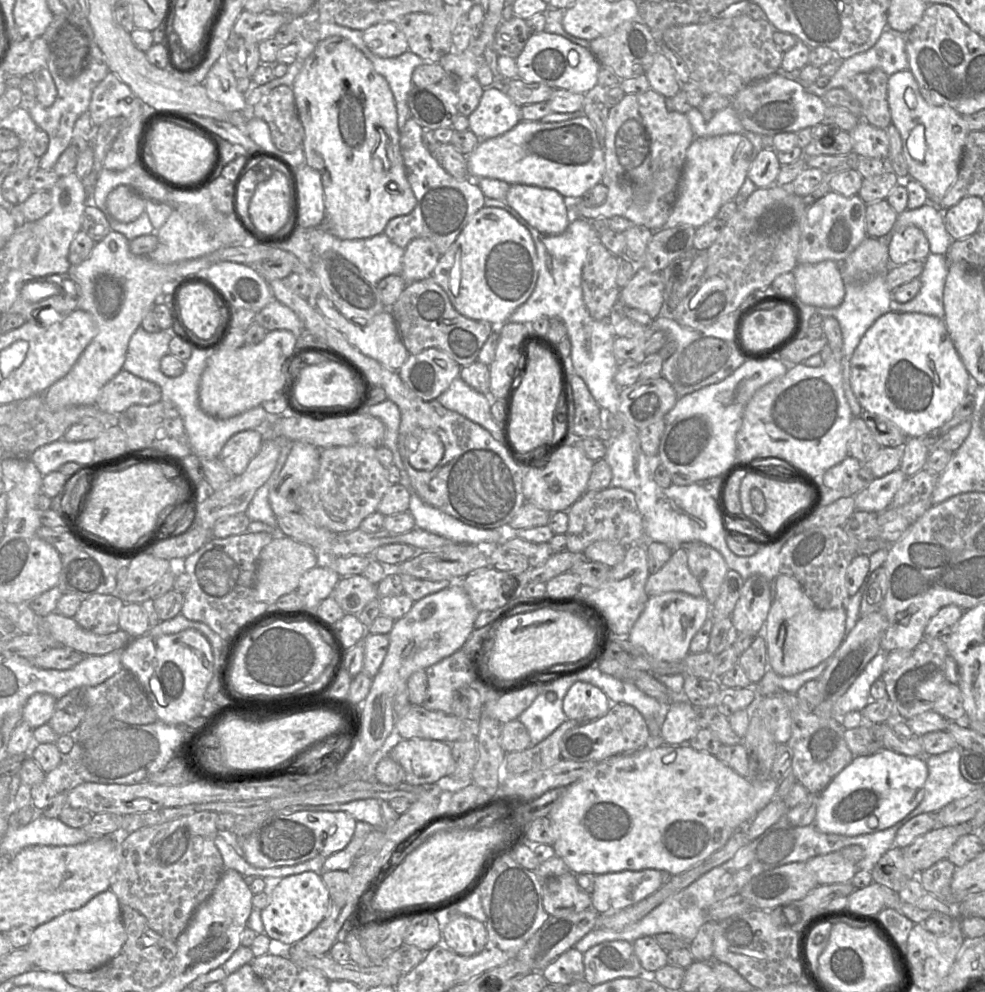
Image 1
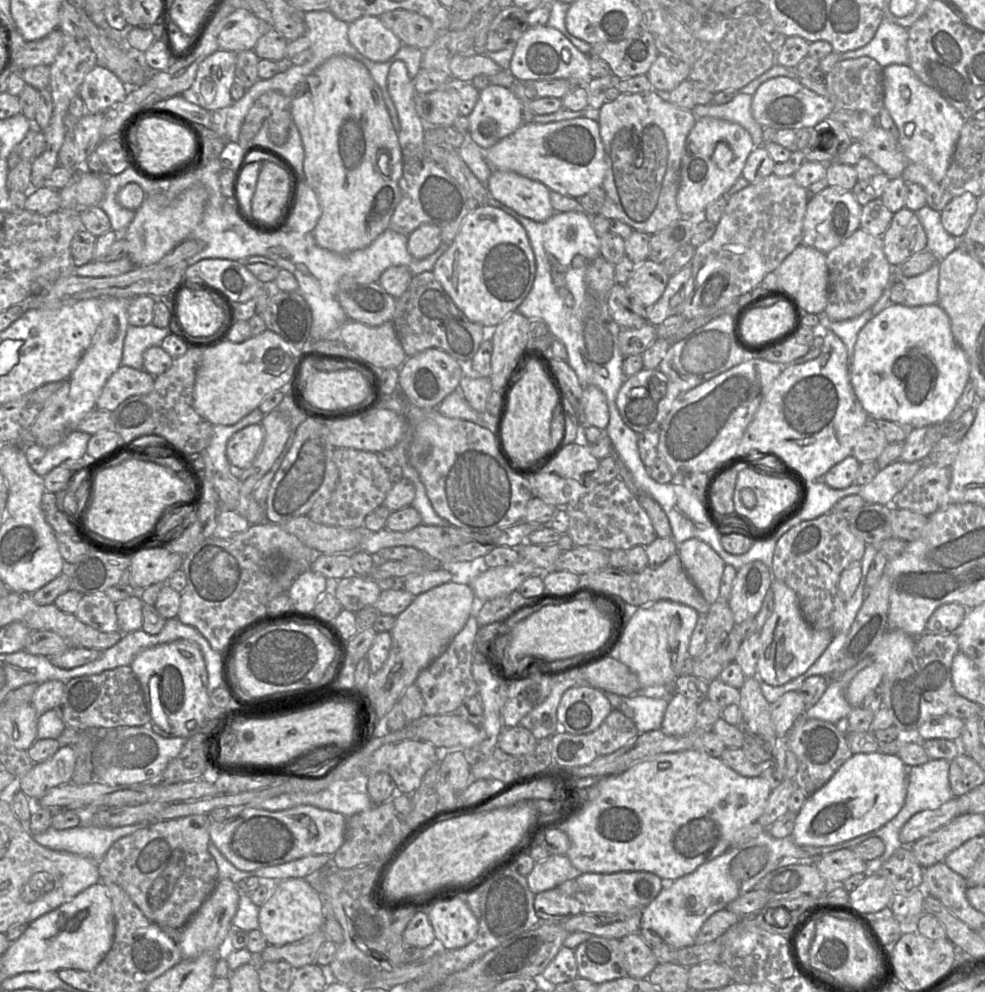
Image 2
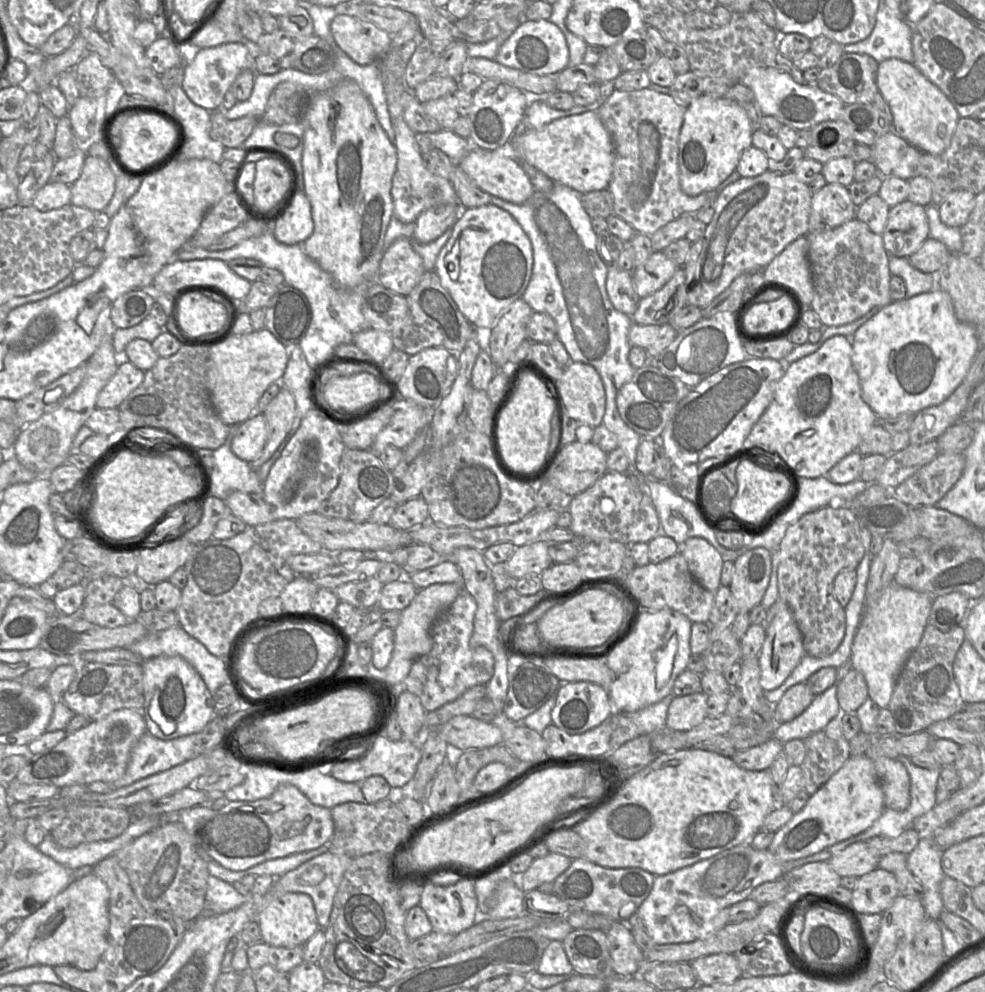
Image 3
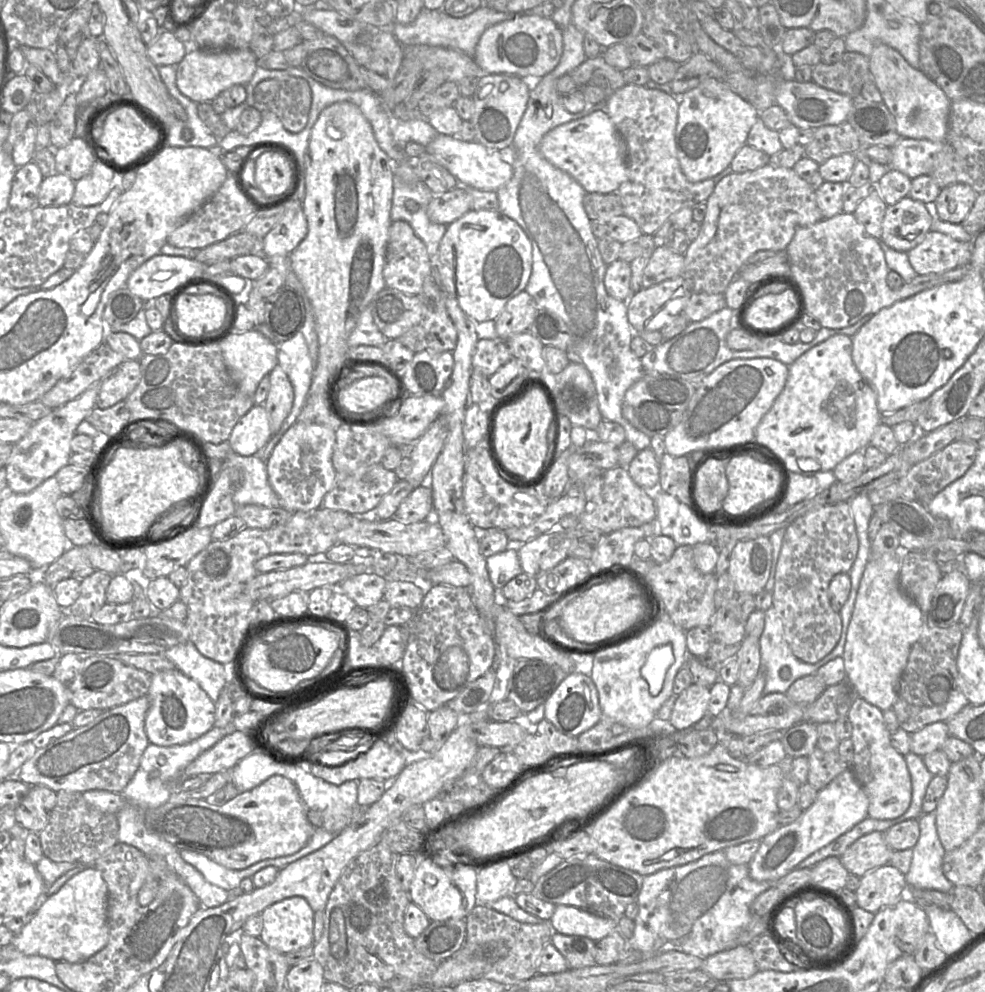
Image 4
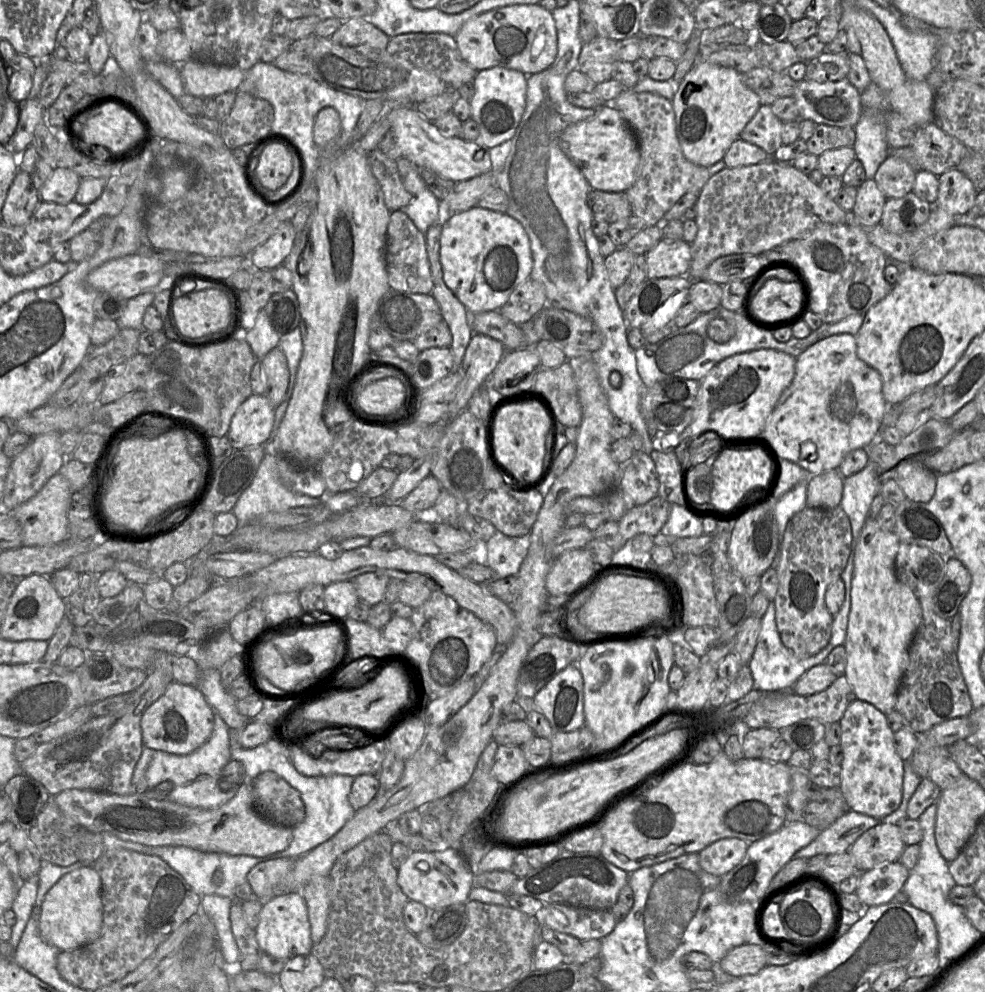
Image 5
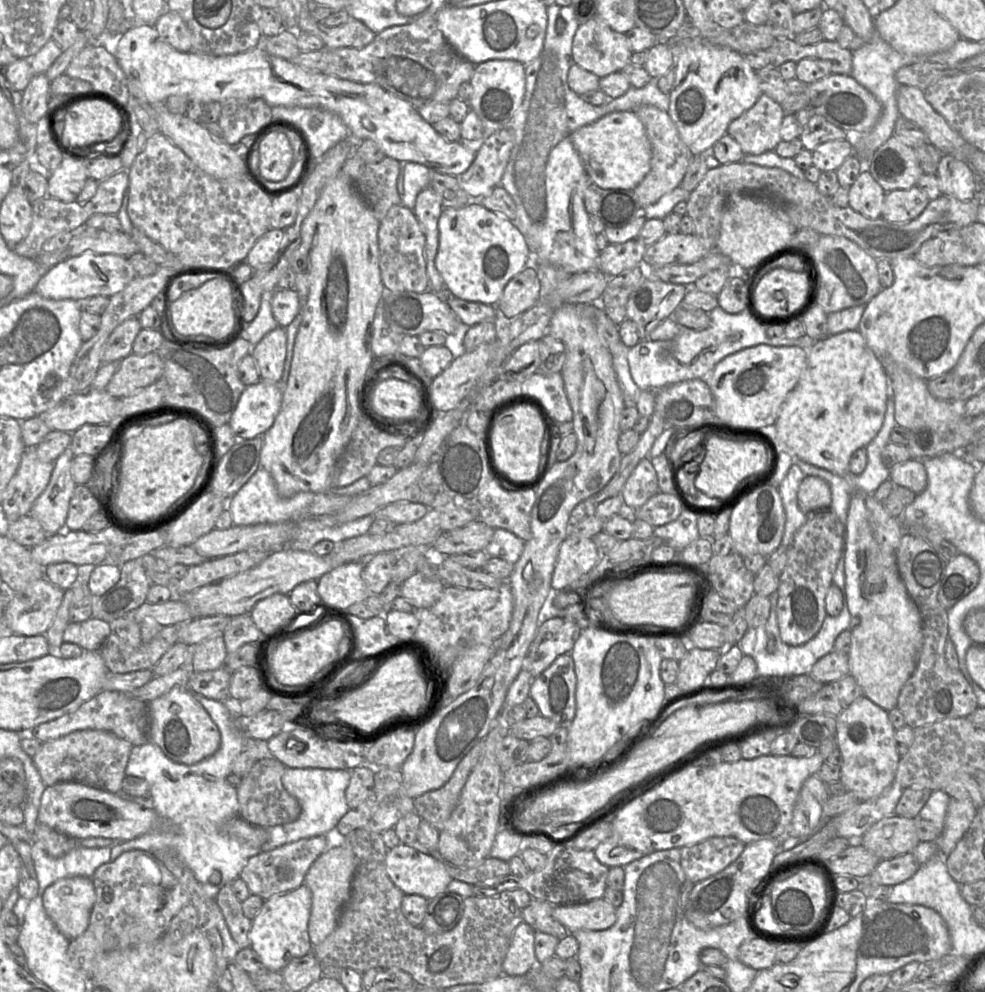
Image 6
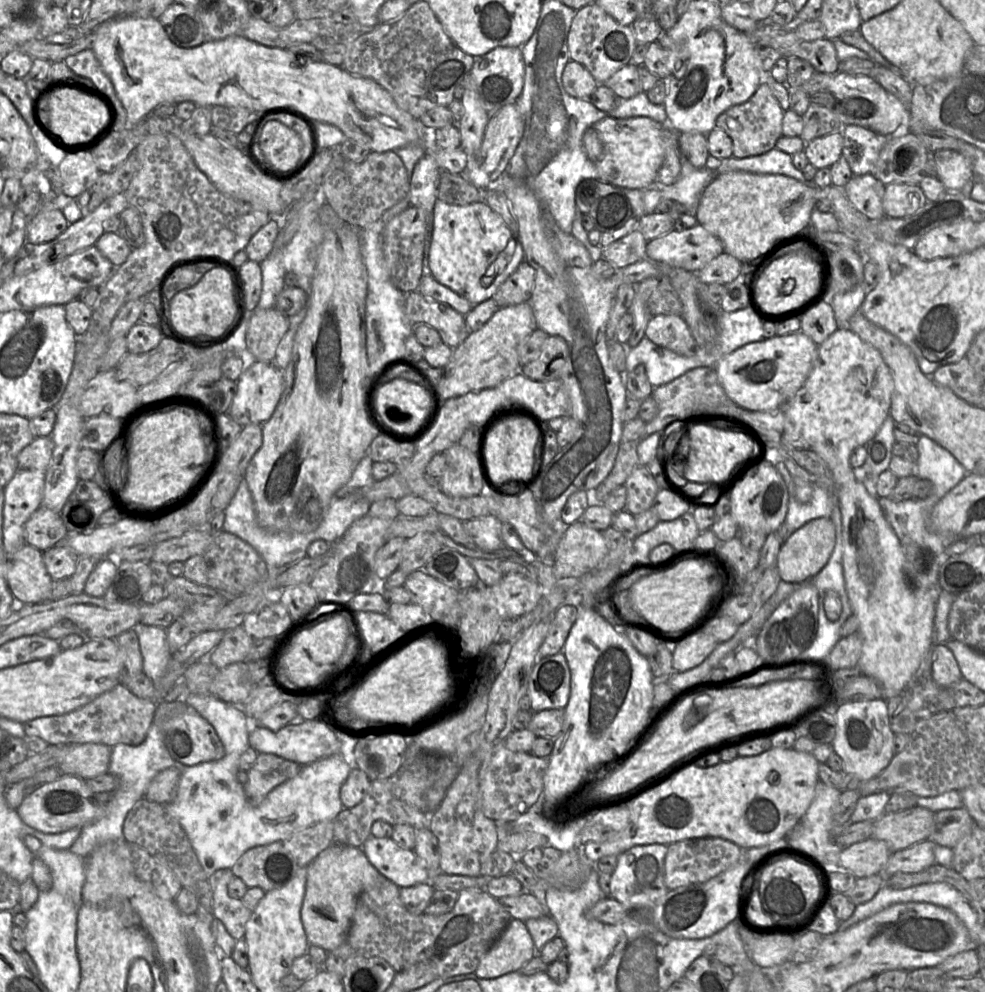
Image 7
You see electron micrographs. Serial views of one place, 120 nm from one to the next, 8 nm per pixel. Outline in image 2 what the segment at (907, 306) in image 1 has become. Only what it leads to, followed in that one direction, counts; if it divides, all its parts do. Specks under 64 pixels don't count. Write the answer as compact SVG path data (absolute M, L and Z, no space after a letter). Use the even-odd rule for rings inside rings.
M939 261L926 272L913 276L895 276L894 281L900 281L905 287L905 298L900 304L914 307L935 304L938 299Z

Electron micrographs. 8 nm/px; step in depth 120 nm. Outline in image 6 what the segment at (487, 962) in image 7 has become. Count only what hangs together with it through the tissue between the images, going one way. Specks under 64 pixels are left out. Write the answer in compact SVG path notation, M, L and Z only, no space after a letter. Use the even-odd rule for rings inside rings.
M525 922L514 930L511 944L502 964L502 975L524 976L536 966L535 931Z

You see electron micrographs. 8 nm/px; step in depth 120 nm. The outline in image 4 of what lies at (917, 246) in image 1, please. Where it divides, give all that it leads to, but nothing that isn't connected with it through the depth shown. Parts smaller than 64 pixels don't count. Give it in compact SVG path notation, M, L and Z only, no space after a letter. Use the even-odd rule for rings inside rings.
M910 196L902 198L887 206L881 240L890 248L907 253L931 231L934 217L930 206Z

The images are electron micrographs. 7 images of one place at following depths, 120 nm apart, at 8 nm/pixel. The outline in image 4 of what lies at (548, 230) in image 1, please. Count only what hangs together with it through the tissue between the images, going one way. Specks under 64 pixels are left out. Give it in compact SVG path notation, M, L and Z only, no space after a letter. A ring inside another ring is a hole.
M438 134L425 149L465 187L497 191L513 175L512 165L502 160L499 150L487 148L476 141L465 142L458 136Z

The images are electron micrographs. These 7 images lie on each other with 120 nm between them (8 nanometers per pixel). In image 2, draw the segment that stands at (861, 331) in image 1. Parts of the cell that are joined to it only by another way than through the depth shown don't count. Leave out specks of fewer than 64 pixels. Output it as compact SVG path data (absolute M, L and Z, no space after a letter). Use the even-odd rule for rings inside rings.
M871 308L867 309L860 315L843 320L843 321L832 321L825 313L817 315L820 324L823 325L828 331L835 333L844 343L848 353L848 369L850 377L850 364L853 359L854 346L857 340L857 336L862 327L873 317Z

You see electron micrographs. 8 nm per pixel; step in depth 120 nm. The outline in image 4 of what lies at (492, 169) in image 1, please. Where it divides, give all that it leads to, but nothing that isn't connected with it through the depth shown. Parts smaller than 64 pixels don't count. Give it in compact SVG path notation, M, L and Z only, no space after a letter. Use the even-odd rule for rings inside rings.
M595 111L553 128L543 136L539 151L548 162L573 177L587 193L614 193L627 178L624 142L604 111Z

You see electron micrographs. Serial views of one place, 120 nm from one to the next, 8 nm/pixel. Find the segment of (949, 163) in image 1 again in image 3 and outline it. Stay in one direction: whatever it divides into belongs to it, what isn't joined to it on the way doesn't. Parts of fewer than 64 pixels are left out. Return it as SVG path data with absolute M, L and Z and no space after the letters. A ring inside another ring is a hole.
M886 59L878 63L876 82L890 107L896 134L922 153L939 155L949 147L960 116L946 95L914 63Z

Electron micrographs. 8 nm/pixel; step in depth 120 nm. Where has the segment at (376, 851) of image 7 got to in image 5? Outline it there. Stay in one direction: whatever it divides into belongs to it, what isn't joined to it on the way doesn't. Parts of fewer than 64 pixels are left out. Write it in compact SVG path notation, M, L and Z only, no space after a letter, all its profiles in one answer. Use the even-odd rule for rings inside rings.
M447 848L435 852L411 852L397 869L397 882L409 900L419 902L432 911L456 903L466 903L474 886L474 874L457 849Z

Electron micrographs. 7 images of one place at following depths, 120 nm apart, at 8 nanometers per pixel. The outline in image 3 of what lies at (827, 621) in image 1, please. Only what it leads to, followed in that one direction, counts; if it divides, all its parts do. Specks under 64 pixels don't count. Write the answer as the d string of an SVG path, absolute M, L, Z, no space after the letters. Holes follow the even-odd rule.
M779 597L777 600L777 612L766 630L766 637L758 655L760 666L759 682L763 690L770 691L779 687L805 655L802 634L793 613L786 601Z

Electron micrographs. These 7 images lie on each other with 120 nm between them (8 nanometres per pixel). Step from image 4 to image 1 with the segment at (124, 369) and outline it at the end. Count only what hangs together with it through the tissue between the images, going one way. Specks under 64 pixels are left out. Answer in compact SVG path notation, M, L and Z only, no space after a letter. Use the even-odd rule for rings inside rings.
M122 369L100 391L95 405L109 414L119 414L132 405L153 405L162 400L160 387Z

